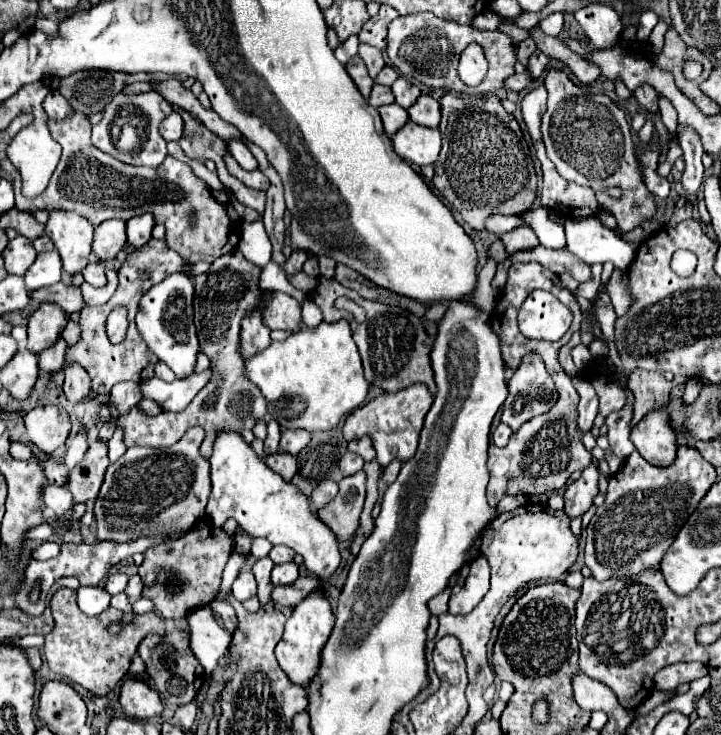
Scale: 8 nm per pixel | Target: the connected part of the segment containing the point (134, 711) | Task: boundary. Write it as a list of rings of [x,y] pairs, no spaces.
[[[127,679],[121,685],[119,703],[123,707],[123,713],[131,719],[151,719],[163,711],[163,703],[157,691],[153,691],[141,679]]]

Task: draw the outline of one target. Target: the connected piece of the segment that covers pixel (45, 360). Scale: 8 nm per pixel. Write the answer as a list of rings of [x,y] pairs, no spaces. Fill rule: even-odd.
[[[61,339],[53,347],[39,353],[39,369],[45,373],[61,371],[63,363],[65,363],[65,343],[61,343]]]

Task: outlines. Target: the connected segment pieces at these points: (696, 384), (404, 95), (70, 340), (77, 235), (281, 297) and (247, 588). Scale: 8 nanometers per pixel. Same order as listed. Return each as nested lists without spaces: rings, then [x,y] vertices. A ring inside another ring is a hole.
[[[691,379],[687,385],[685,385],[685,393],[683,393],[683,399],[685,403],[693,403],[699,395],[699,389],[701,389],[701,381],[699,379]]]
[[[399,77],[399,79],[391,85],[391,89],[393,89],[393,95],[395,95],[395,103],[399,103],[403,109],[409,109],[409,107],[419,99],[419,95],[421,95],[419,87],[415,87],[413,83],[409,83],[409,81],[403,79],[403,77]]]
[[[69,319],[67,325],[65,325],[65,329],[63,329],[63,333],[61,333],[61,337],[67,343],[67,349],[73,347],[73,345],[77,345],[79,339],[81,339],[81,327],[79,327],[79,323]]]
[[[51,211],[45,233],[53,239],[63,259],[63,271],[75,275],[89,263],[93,225],[85,217],[73,211]]]
[[[281,291],[273,293],[273,303],[265,309],[265,323],[271,329],[293,329],[293,333],[303,329],[301,321],[301,305]]]
[[[241,571],[239,577],[233,583],[233,597],[237,601],[245,601],[251,599],[257,593],[257,585],[255,585],[255,577],[251,571]]]

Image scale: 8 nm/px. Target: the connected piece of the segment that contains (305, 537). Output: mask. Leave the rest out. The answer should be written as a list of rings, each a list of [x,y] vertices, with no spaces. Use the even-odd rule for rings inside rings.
[[[217,431],[215,433],[215,443],[213,443],[213,455],[211,455],[211,481],[213,481],[213,491],[207,503],[207,517],[211,517],[215,527],[223,527],[227,519],[235,519],[239,527],[243,527],[249,535],[253,537],[265,537],[273,545],[287,545],[295,549],[295,553],[303,555],[303,563],[309,571],[313,571],[321,581],[329,579],[333,571],[341,563],[341,555],[337,549],[337,539],[333,531],[319,521],[313,511],[309,509],[309,499],[293,485],[281,479],[275,471],[271,471],[265,461],[261,461],[255,451],[245,443],[243,435],[237,431]]]

